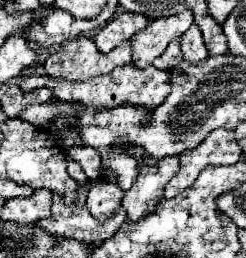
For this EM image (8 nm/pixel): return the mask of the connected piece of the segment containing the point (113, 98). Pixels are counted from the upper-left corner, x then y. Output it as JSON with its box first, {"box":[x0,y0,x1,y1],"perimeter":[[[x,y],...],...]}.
{"box":[20,65,170,113],"perimeter":[[[124,65],[102,77],[92,77],[86,81],[64,81],[64,79],[50,79],[42,69],[36,69],[20,81],[20,89],[24,93],[36,91],[40,87],[48,87],[54,93],[54,97],[64,103],[82,103],[86,107],[94,107],[96,111],[112,109],[118,105],[136,105],[136,107],[142,107],[146,113],[150,113],[150,111],[154,111],[154,107],[164,103],[164,99],[168,97],[170,73],[160,71],[152,65],[146,69],[136,69],[134,65]]]}

